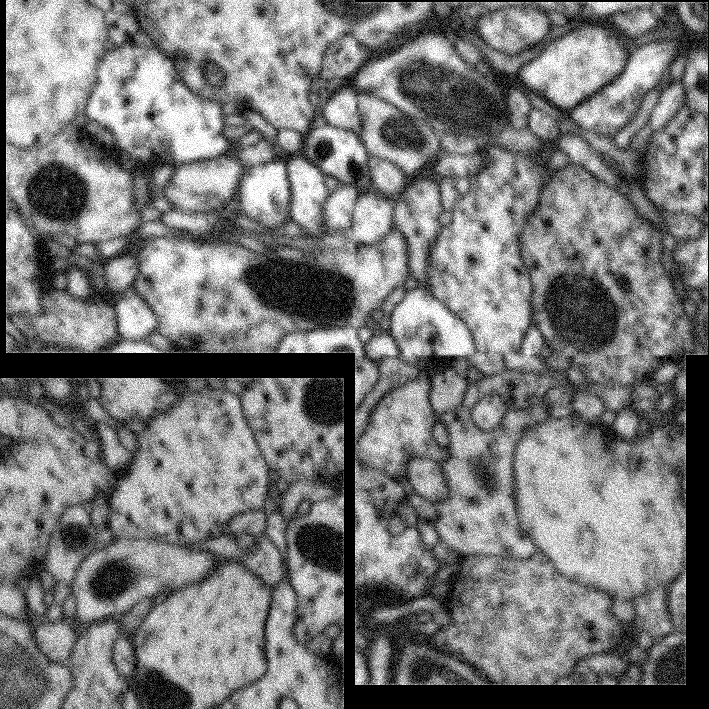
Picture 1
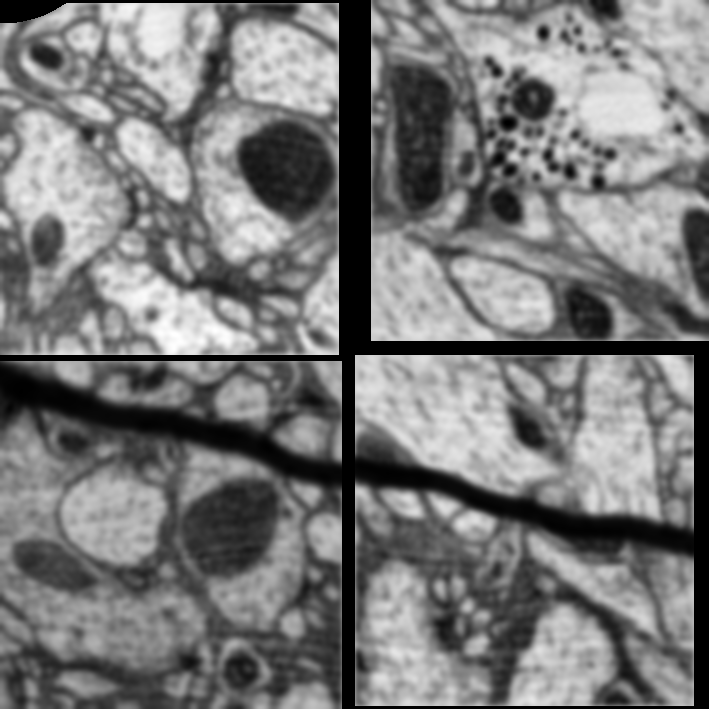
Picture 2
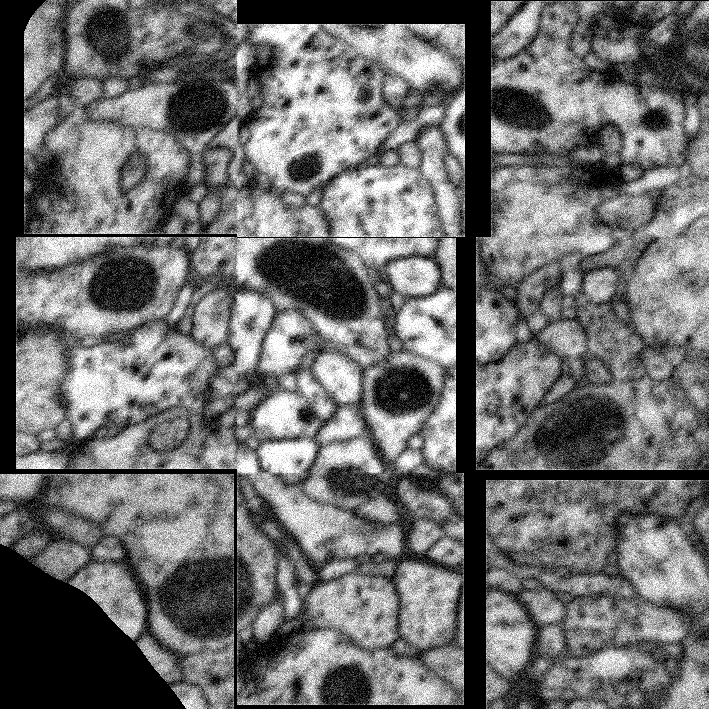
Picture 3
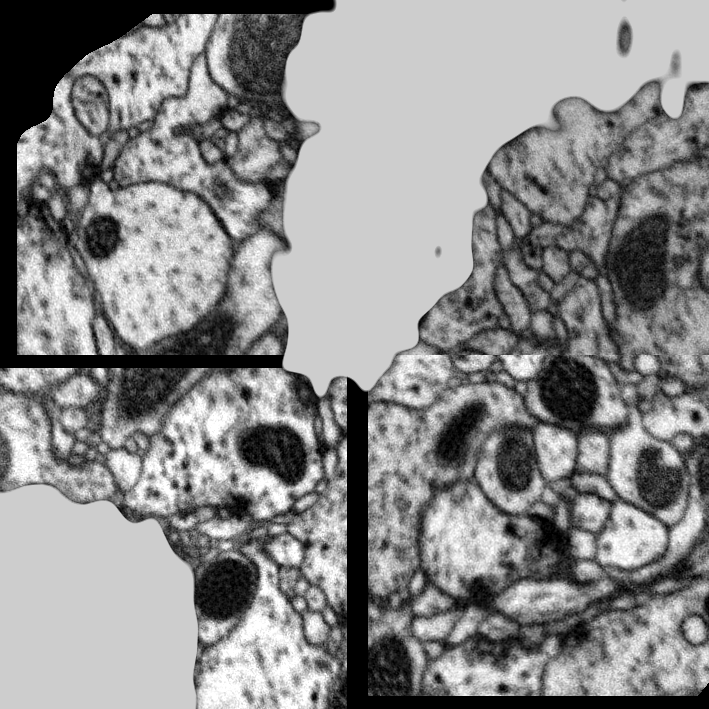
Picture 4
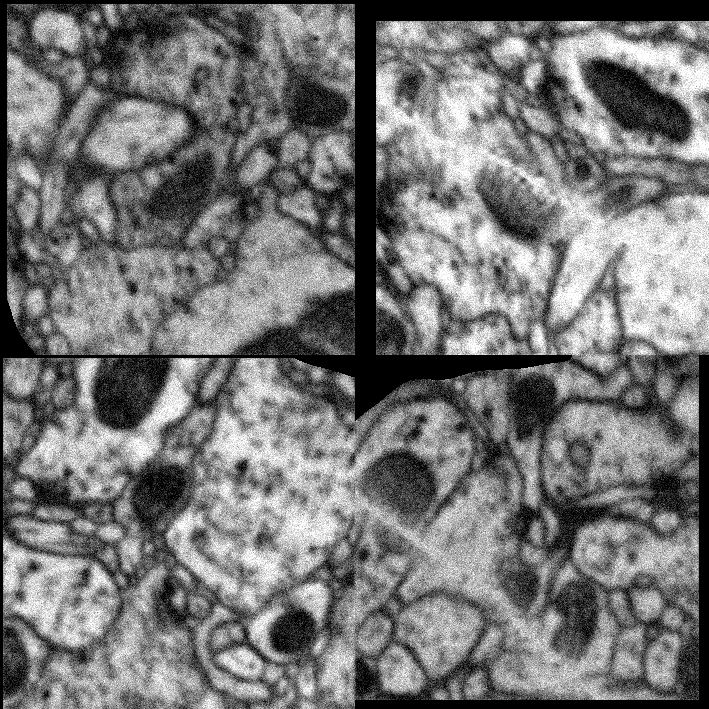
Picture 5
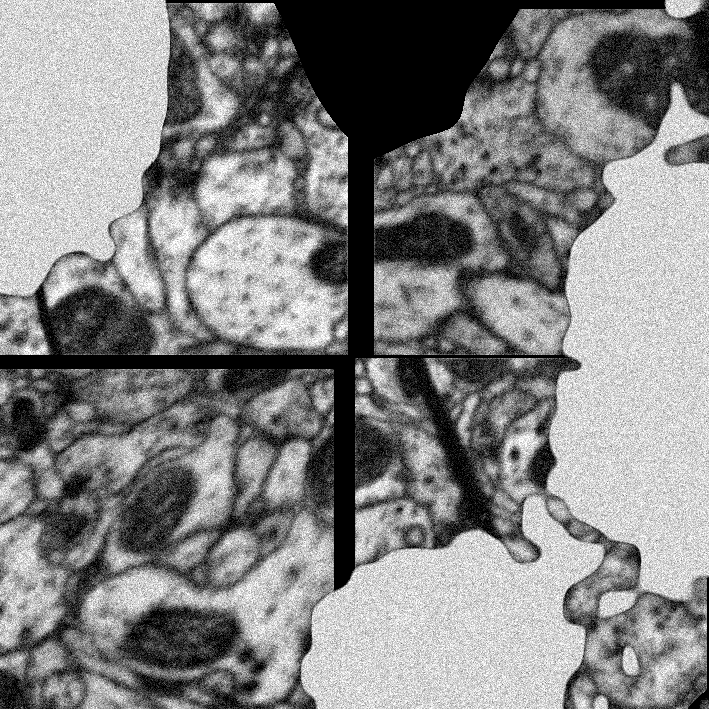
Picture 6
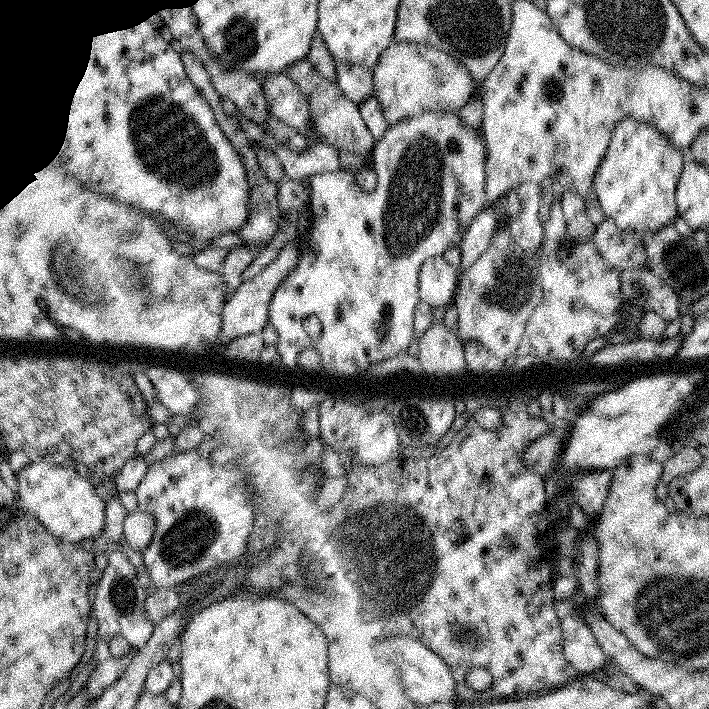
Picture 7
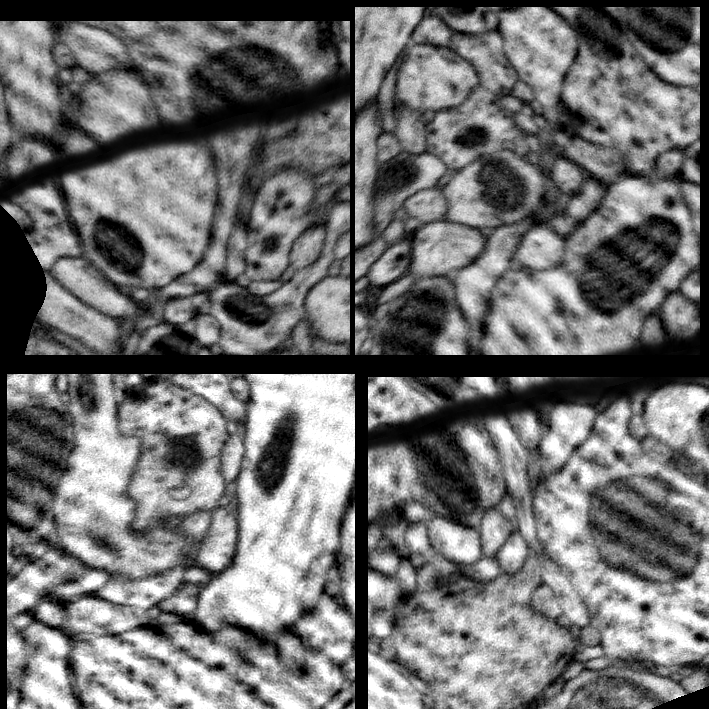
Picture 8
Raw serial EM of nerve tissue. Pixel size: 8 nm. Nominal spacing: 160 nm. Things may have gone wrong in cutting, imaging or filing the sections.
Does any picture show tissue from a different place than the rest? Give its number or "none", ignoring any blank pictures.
2

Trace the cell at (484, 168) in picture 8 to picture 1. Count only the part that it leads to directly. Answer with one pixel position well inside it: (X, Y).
(387, 134)

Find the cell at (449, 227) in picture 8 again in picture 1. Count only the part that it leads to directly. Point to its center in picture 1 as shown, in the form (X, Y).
(371, 218)

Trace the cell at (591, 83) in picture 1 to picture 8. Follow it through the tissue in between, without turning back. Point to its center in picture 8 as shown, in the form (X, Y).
(538, 44)

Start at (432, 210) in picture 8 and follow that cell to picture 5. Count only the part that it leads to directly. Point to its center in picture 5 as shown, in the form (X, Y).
(633, 641)

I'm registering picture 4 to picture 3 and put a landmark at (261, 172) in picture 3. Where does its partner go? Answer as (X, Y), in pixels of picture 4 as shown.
(296, 510)

